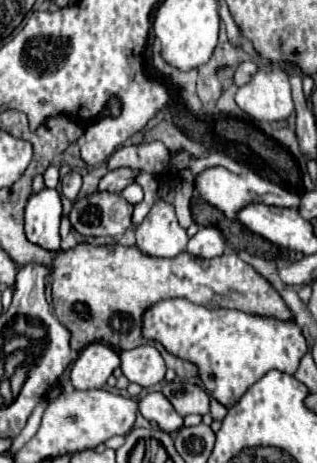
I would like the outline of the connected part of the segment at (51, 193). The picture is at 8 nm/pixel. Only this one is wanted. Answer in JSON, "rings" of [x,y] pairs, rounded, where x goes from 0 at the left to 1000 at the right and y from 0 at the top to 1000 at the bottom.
{"rings":[[[136,408],[91,425],[79,451],[79,512],[85,521],[136,533],[142,542],[186,542],[186,477],[192,430],[174,408]]]}

